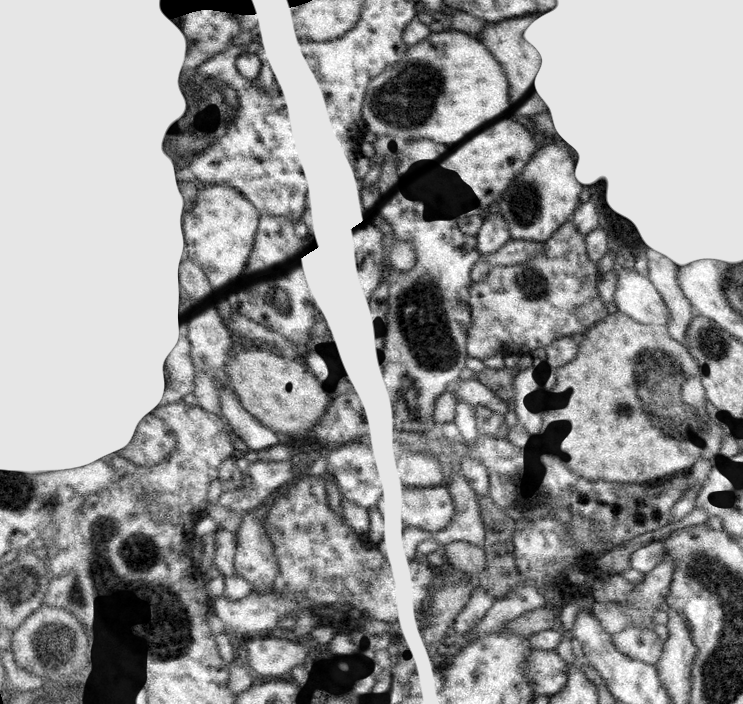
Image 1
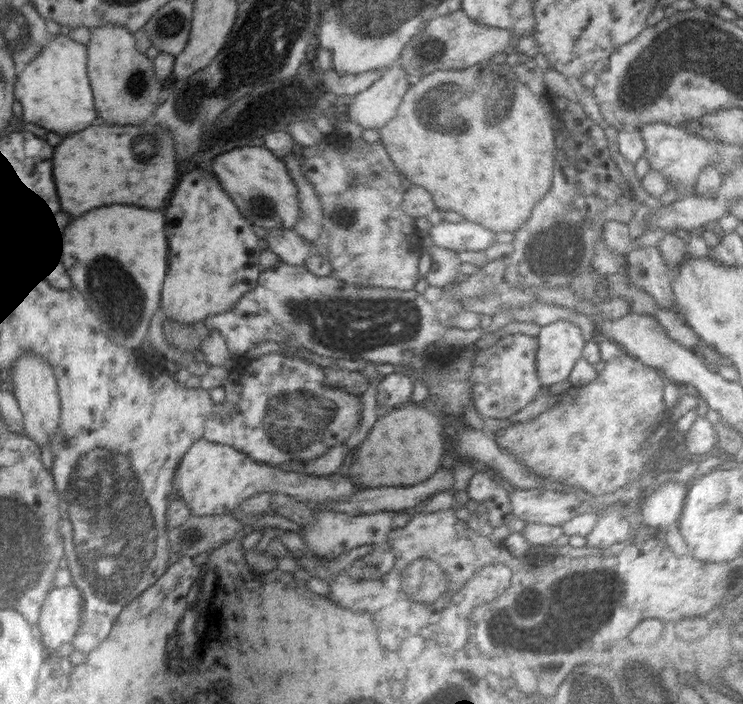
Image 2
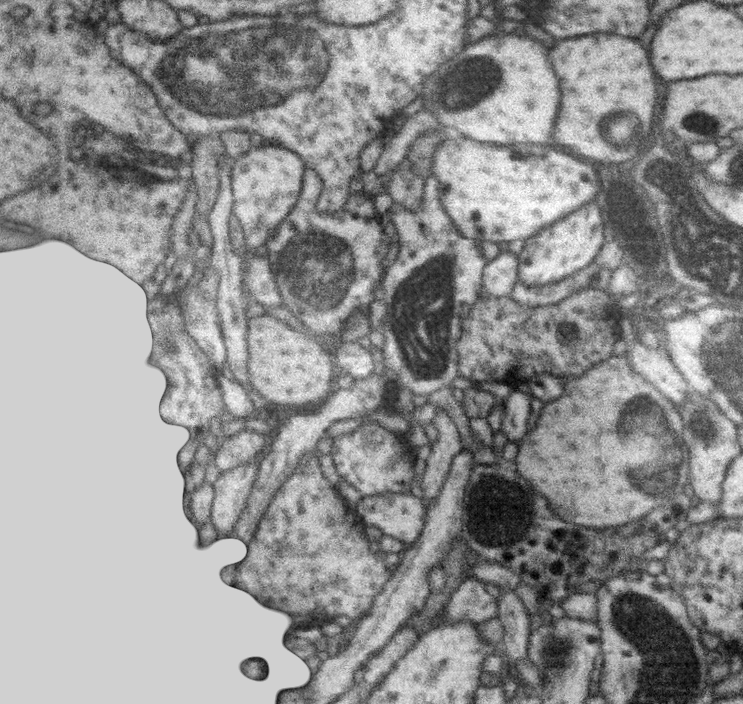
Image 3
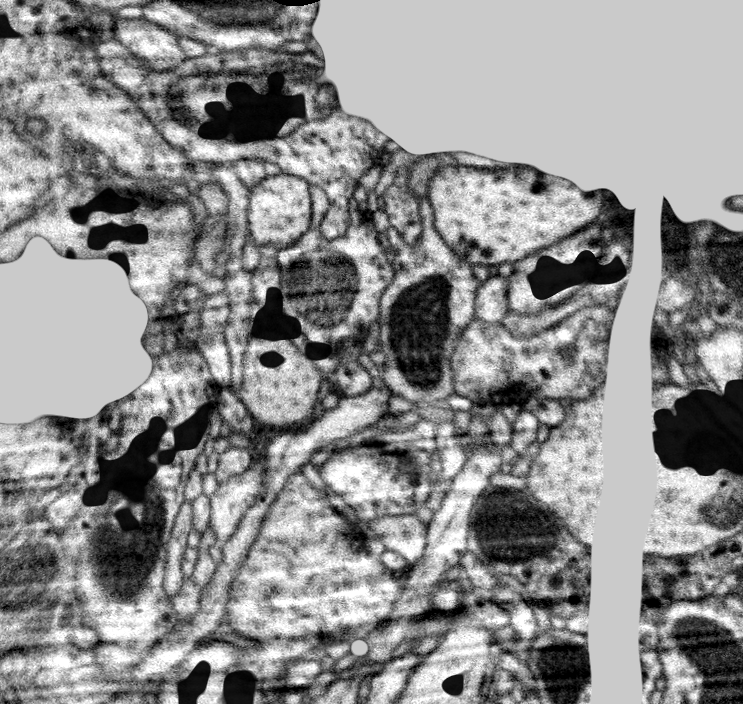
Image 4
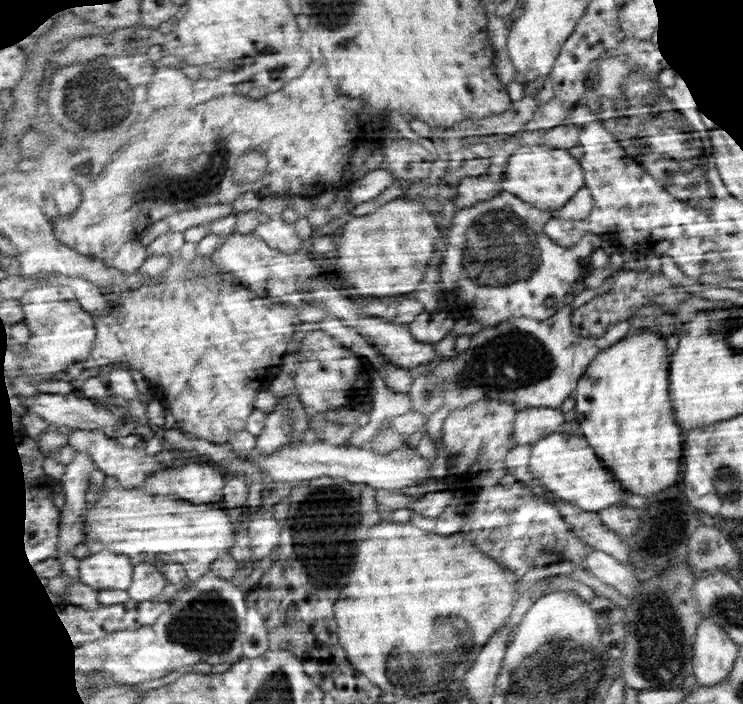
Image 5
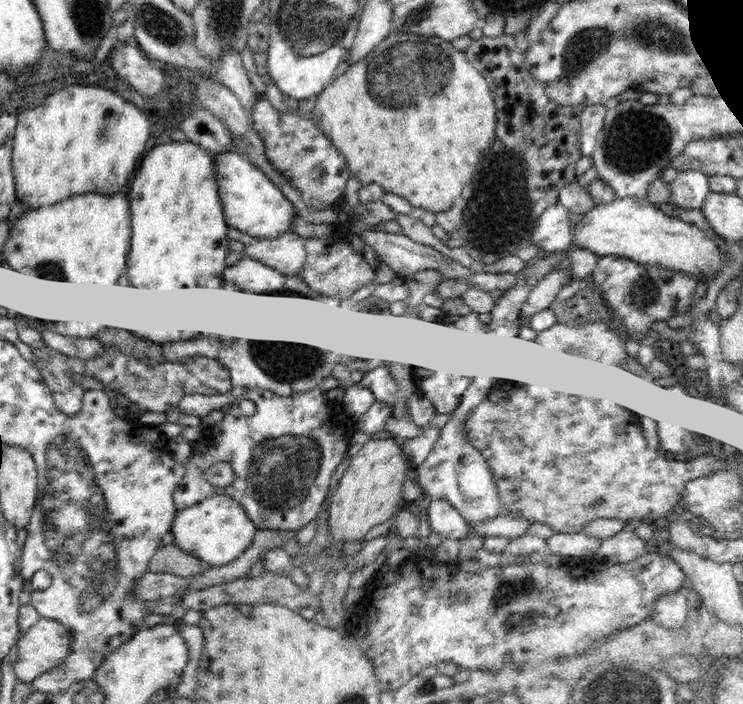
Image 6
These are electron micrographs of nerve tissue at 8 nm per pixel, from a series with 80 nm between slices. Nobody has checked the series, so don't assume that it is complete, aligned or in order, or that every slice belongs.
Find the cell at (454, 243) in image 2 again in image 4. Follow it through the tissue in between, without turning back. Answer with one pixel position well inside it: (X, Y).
(525, 430)

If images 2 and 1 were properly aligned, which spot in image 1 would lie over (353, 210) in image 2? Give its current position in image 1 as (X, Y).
(538, 294)

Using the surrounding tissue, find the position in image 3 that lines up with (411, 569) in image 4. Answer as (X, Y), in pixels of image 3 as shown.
(407, 553)

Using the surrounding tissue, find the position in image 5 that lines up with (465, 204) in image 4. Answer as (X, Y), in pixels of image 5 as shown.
(631, 365)

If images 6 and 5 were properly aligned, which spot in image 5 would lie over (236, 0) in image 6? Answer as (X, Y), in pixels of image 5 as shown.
(656, 660)

